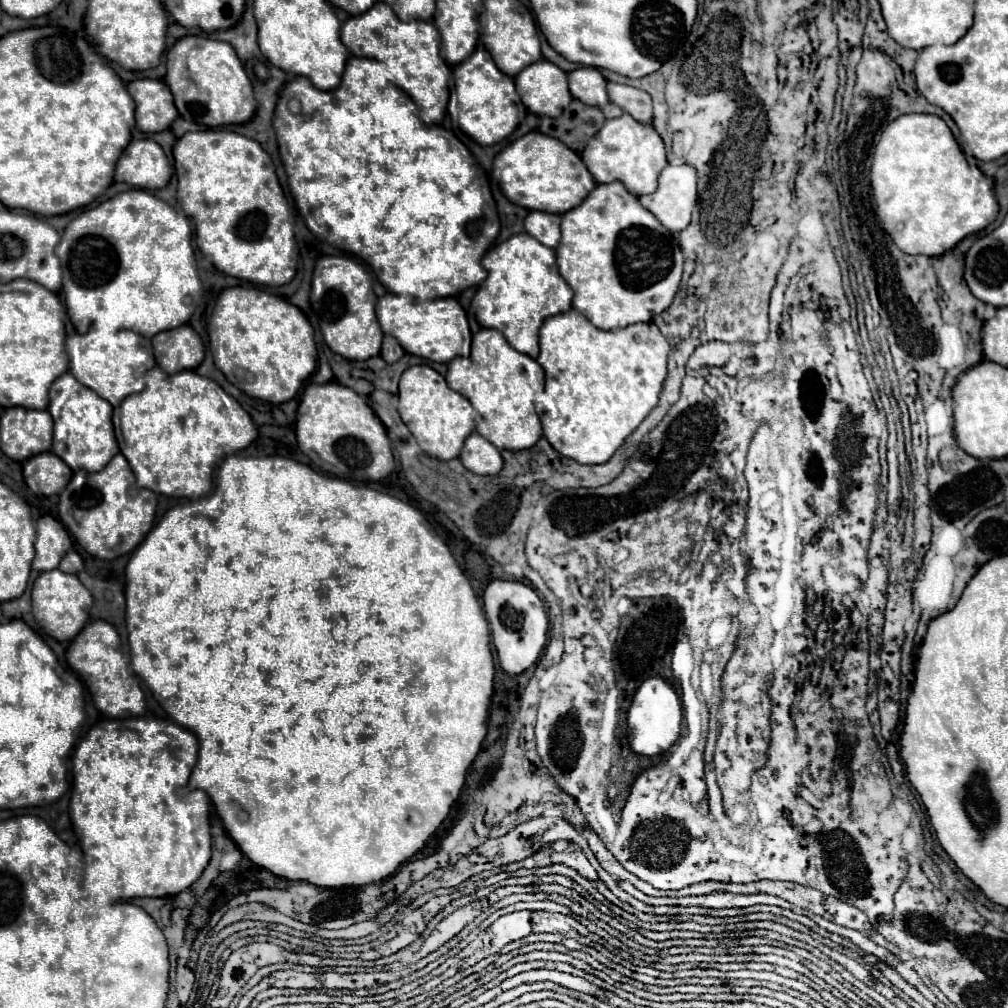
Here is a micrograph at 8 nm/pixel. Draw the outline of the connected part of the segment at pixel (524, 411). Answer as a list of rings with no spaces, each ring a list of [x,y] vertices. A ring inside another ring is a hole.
[[[482,328],[474,334],[470,358],[454,358],[448,364],[446,382],[468,398],[472,408],[486,420],[476,422],[476,432],[496,448],[526,450],[542,436],[540,418],[534,412],[534,396],[544,388],[544,370],[534,358],[514,350],[498,330]]]

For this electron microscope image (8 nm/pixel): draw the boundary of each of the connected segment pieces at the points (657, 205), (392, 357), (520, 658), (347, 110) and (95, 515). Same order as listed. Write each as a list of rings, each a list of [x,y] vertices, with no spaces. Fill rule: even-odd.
[[[668,164],[658,180],[658,190],[642,196],[640,202],[650,210],[664,228],[678,234],[690,224],[692,210],[698,202],[696,196],[696,168],[690,164]]]
[[[384,336],[380,356],[382,356],[386,362],[396,362],[396,360],[400,360],[400,358],[404,356],[404,350],[402,350],[402,346],[400,346],[392,336]]]
[[[492,580],[482,600],[502,670],[508,674],[524,672],[538,660],[548,642],[548,616],[542,600],[534,588],[516,580]]]
[[[352,56],[346,62],[346,70],[344,70],[340,86],[330,90],[330,92],[322,92],[322,90],[314,88],[312,82],[304,76],[296,76],[294,80],[290,80],[280,92],[280,100],[278,100],[276,114],[274,114],[274,130],[276,130],[276,138],[278,138],[280,158],[284,162],[286,174],[290,178],[288,184],[290,184],[292,196],[294,196],[298,212],[306,220],[308,228],[320,240],[324,240],[324,242],[360,258],[362,262],[366,262],[374,270],[378,280],[386,286],[386,290],[390,290],[398,296],[412,296],[412,298],[418,298],[418,300],[430,300],[430,298],[458,296],[462,290],[476,286],[486,278],[486,272],[480,266],[480,260],[482,260],[484,252],[492,246],[492,242],[496,240],[498,230],[500,230],[500,222],[498,222],[496,204],[494,204],[490,189],[480,178],[480,166],[476,164],[474,156],[468,152],[468,148],[453,132],[444,130],[441,124],[422,124],[416,104],[410,100],[410,96],[406,96],[406,92],[402,92],[400,88],[390,84],[378,72],[376,60]],[[294,98],[300,102],[298,112],[292,112],[288,108],[288,102],[294,100]]]
[[[116,454],[100,472],[74,472],[58,500],[58,514],[76,542],[100,560],[112,560],[132,552],[154,526],[157,496],[148,488],[134,492],[134,472],[122,454]]]

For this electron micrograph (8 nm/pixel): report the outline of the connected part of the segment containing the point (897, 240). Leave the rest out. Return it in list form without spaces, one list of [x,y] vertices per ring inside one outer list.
[[[906,114],[890,122],[874,150],[870,168],[872,192],[876,198],[876,216],[894,244],[906,254],[942,256],[962,238],[984,230],[998,218],[1000,206],[994,194],[994,182],[976,166],[970,166],[946,122],[932,114]]]

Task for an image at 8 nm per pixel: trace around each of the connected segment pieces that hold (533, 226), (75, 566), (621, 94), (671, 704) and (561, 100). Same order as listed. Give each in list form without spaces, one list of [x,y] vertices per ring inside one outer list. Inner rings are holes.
[[[530,212],[524,220],[524,228],[530,236],[548,248],[556,248],[560,242],[560,216],[548,212]]]
[[[70,550],[70,552],[62,558],[62,562],[60,562],[58,568],[60,568],[62,572],[68,572],[68,574],[78,574],[80,570],[84,570],[84,562],[82,562],[82,558],[80,558],[78,552]]]
[[[608,82],[608,96],[610,96],[610,102],[618,104],[634,120],[644,124],[652,122],[652,100],[648,92],[632,86]]]
[[[652,676],[642,682],[636,690],[632,706],[628,710],[628,728],[630,728],[630,746],[636,754],[656,756],[666,752],[680,736],[682,728],[682,704],[678,690],[662,676]]]
[[[538,60],[526,66],[514,78],[514,84],[522,104],[538,116],[556,118],[572,102],[572,94],[568,92],[568,74],[548,60]]]

